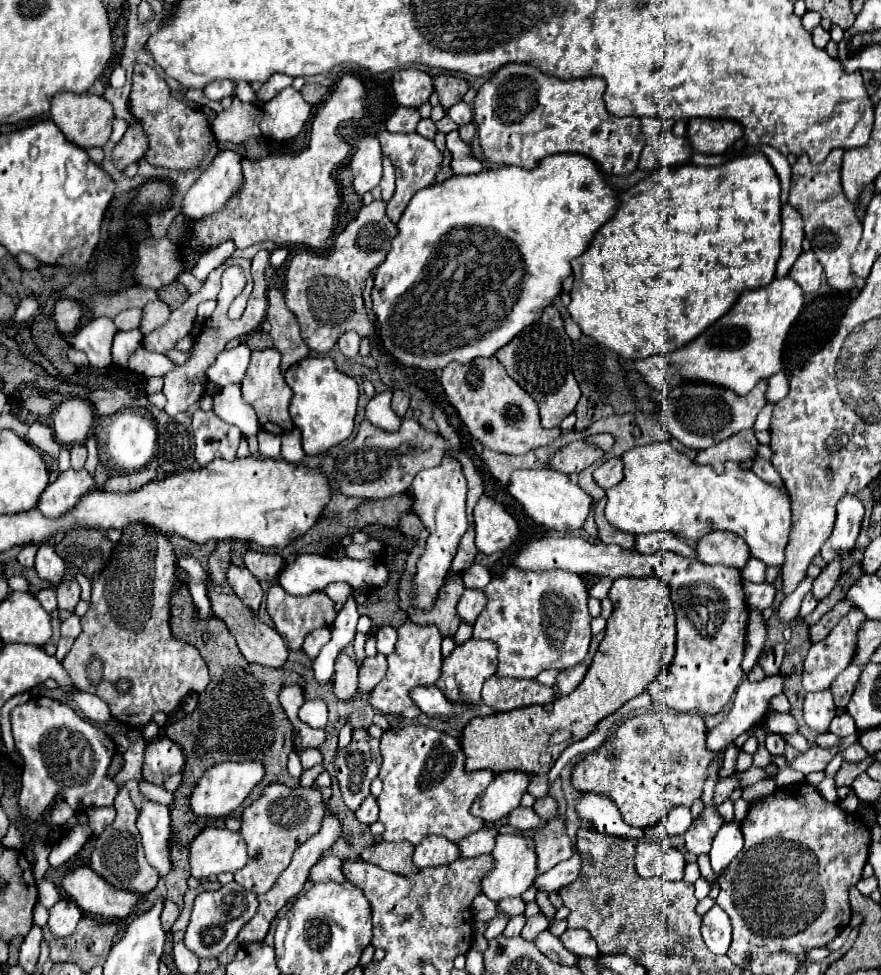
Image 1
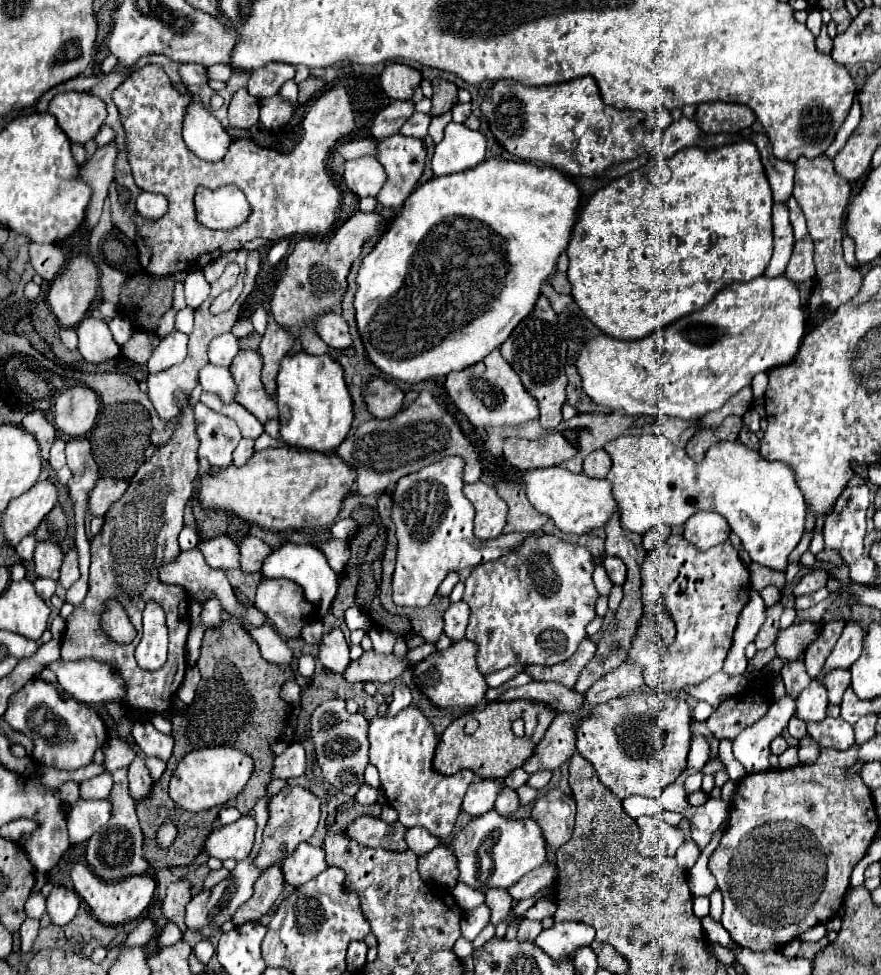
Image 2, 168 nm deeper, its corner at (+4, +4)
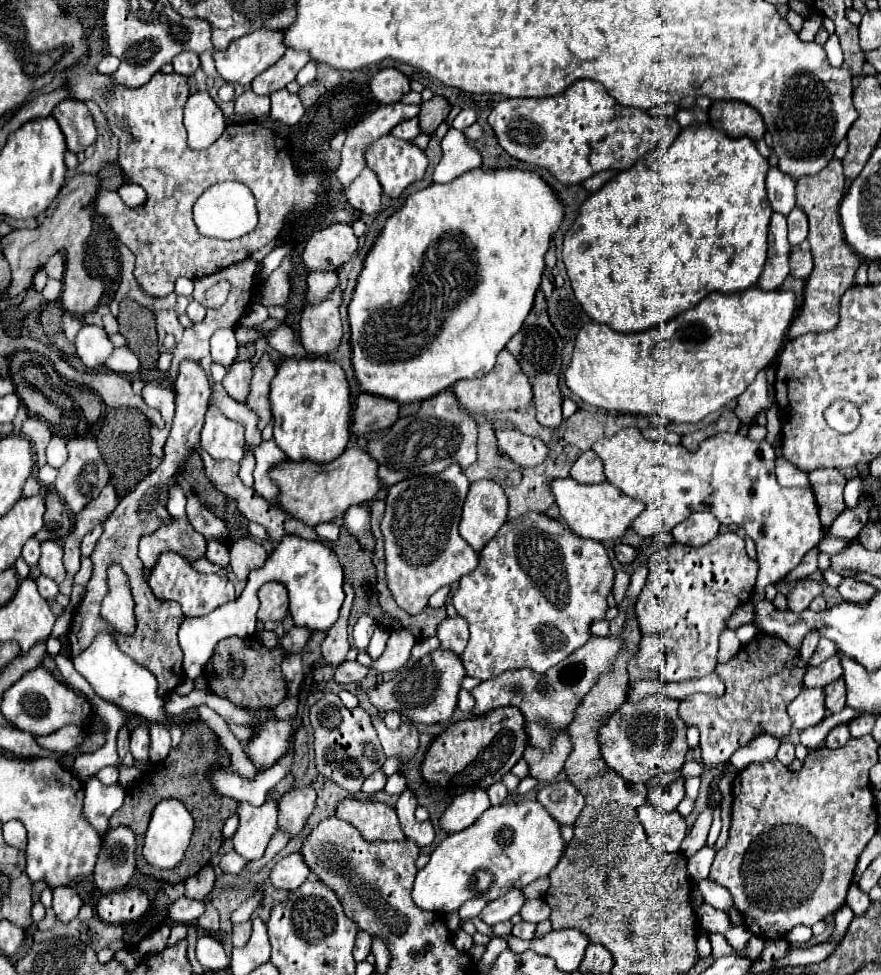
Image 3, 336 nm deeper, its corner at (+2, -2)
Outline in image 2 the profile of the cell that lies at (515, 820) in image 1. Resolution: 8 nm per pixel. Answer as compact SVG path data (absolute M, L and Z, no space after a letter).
M502 786L500 792L498 792L498 796L496 796L494 808L496 808L502 816L508 816L508 814L514 812L518 806L520 806L520 802L518 802L516 792L514 792L512 788L508 788L508 786Z

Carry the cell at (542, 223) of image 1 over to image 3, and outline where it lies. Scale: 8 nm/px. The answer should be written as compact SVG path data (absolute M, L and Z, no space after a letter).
M476 168L472 172L458 176L456 180L448 184L430 184L428 188L410 194L404 208L386 220L378 240L368 252L352 302L348 306L348 322L352 328L352 340L350 340L352 366L360 382L360 390L406 404L406 402L416 402L416 400L428 400L436 396L438 392L454 386L456 380L478 378L490 372L492 366L496 364L498 352L504 350L508 340L522 328L526 316L532 310L534 296L536 296L536 290L540 288L540 278L544 272L544 254L550 250L550 242L564 220L564 204L558 200L560 198L556 196L554 188L546 184L540 178L540 174L530 172L530 170L518 170L518 168L498 168L498 170Z

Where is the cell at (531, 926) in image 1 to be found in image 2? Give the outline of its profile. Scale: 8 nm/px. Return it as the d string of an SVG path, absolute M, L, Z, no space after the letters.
M522 920L518 926L518 940L520 942L532 942L542 932L542 924L534 920Z

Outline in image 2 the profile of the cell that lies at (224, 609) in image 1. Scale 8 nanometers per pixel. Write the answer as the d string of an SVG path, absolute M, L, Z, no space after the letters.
M194 548L192 552L180 552L180 556L178 556L176 560L172 560L172 564L164 564L164 568L160 568L160 580L166 582L166 584L180 584L180 586L184 586L188 592L200 592L200 590L204 590L204 588L210 588L210 590L214 592L214 596L224 604L224 608L228 610L228 614L232 614L232 616L236 616L236 618L248 616L248 620L250 620L252 624L256 624L256 626L260 626L260 624L266 622L266 616L264 616L260 610L256 610L254 606L252 606L252 608L242 606L242 604L238 602L238 598L236 598L236 594L232 592L232 586L230 586L230 582L228 582L228 578L226 578L226 572L220 570L220 568L210 568L198 548Z

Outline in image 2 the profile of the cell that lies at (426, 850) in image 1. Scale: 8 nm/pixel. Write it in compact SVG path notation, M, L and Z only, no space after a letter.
M408 828L406 836L404 836L408 848L412 848L418 856L430 852L434 846L438 846L438 838L432 836L426 828Z

